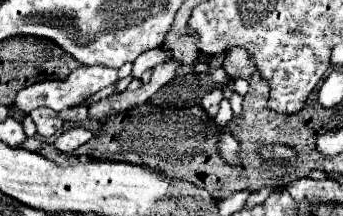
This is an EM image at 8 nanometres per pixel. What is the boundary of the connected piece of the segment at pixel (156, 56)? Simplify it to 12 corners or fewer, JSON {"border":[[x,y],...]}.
{"border":[[163,48],[143,52],[133,64],[133,76],[165,60]]}

